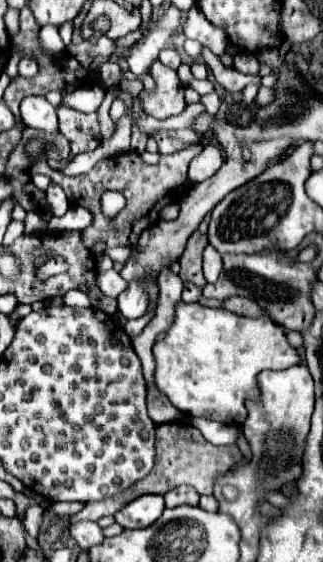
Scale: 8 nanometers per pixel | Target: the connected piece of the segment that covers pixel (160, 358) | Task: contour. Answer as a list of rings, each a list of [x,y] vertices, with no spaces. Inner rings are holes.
[[[198,303],[176,305],[176,321],[166,331],[166,337],[154,343],[154,359],[156,385],[176,409],[194,417],[206,417],[230,425],[242,425],[246,421],[246,399],[260,399],[260,387],[256,379],[260,371],[288,369],[300,363],[298,351],[286,339],[286,329],[274,323],[270,317],[238,317],[226,309],[212,309]]]

